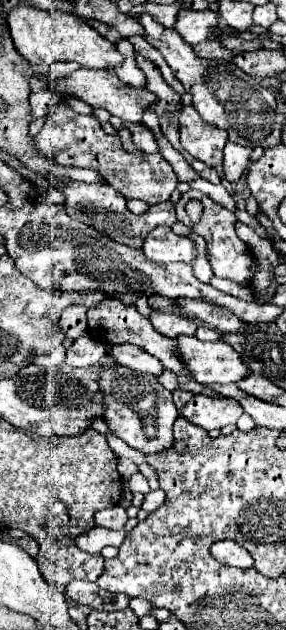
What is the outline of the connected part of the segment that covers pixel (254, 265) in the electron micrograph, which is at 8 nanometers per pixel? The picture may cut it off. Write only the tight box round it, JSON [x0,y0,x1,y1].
[176,189,260,285]

